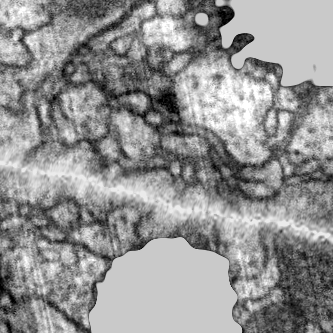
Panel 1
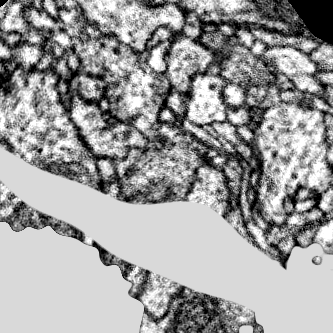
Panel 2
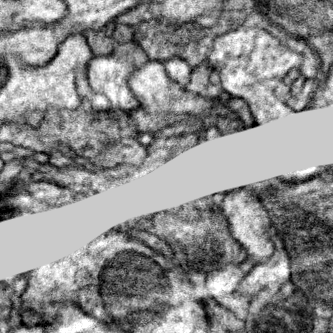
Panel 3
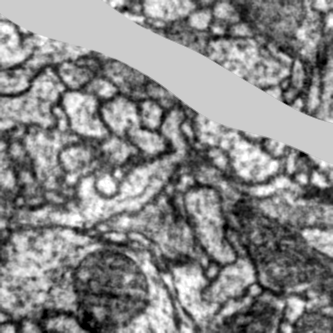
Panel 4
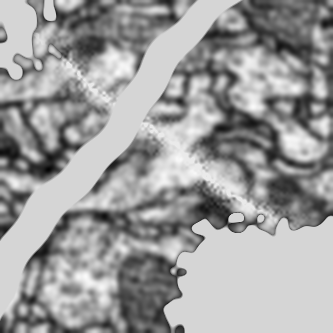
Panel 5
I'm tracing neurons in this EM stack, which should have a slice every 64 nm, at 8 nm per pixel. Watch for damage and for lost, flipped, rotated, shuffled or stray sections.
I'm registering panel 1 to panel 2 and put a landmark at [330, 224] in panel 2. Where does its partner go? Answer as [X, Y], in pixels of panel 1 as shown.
[302, 113]

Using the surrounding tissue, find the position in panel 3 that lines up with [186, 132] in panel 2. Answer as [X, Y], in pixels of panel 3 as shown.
[169, 135]

